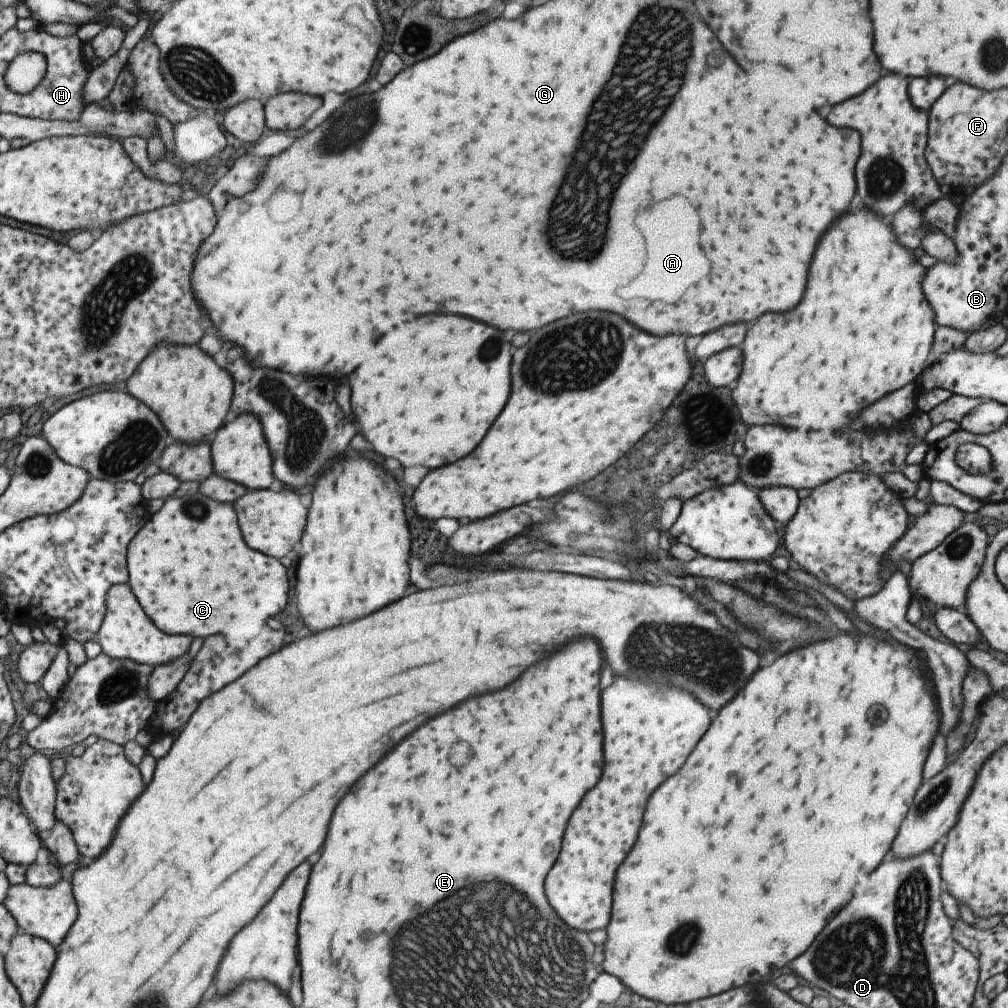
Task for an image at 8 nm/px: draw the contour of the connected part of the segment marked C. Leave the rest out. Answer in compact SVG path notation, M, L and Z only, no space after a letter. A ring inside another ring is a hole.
M191 488L183 497L165 500L165 506L149 516L147 523L133 536L126 551L127 586L145 616L165 634L189 634L205 638L219 634L223 624L233 618L233 598L255 604L261 616L275 616L287 600L287 572L279 560L245 548L232 504L217 504Z

